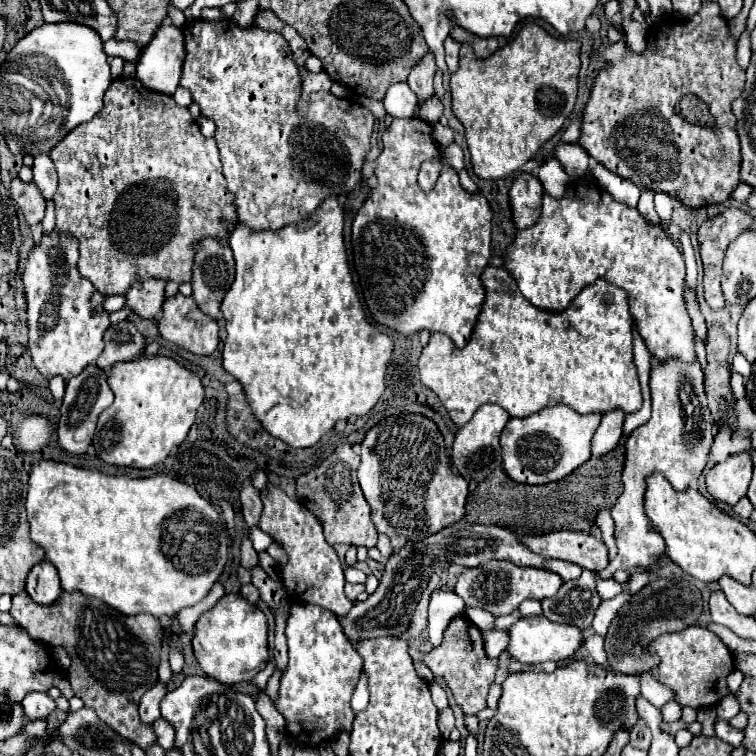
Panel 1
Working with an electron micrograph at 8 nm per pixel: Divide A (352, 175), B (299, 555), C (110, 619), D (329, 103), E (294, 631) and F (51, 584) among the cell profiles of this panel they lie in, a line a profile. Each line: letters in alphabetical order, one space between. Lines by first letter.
A D
B
C
E
F

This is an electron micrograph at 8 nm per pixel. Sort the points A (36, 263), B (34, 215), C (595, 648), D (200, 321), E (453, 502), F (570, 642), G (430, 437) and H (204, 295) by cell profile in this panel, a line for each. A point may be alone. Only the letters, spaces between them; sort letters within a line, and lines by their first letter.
A
B
C
D
E G
F
H

